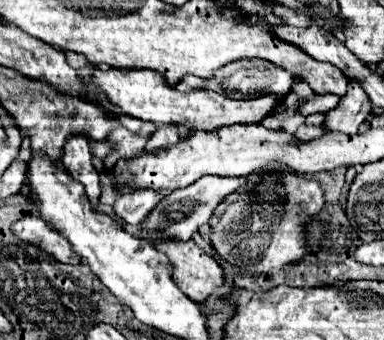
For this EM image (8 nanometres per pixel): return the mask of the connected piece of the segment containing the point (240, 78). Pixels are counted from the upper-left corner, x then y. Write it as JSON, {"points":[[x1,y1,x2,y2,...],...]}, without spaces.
{"points":[[248,59,248,61,240,61,240,63,230,63,228,67,218,69,214,77,216,79,206,81,206,85,202,83,202,79,182,79,176,87,180,91,190,91,190,89,198,89,198,87,208,87,208,89,218,91,218,87,224,87,224,89,228,89,228,93,232,97,244,99,244,97,258,97,264,93,276,93,278,97,286,97,292,89,292,83,294,83,286,71,280,71,280,67,276,67,268,61,262,61,262,59]]}

